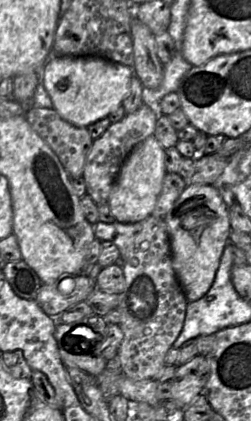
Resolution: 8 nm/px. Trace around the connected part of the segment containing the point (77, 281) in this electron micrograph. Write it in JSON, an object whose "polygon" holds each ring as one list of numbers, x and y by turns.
{"polygon":[[64,274,54,282,42,284,35,301,47,315,58,317,70,306,85,301,95,288,95,280,87,274]]}

